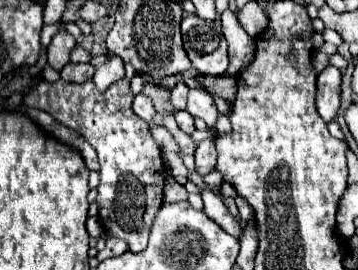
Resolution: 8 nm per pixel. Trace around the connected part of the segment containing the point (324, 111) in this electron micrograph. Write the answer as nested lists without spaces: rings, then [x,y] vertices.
[[[327,67],[317,77],[317,111],[325,123],[337,117],[341,105],[341,71],[335,67]]]

